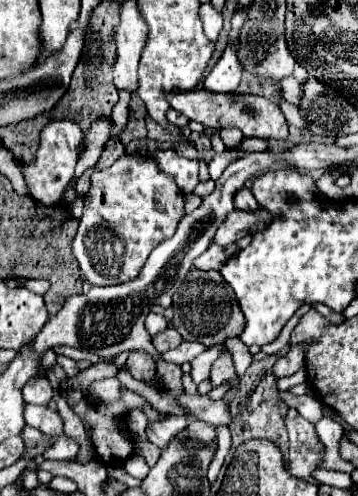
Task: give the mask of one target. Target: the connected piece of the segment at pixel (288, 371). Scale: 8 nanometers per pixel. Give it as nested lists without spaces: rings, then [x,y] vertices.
[[[291,347],[291,351],[285,355],[285,357],[281,357],[281,359],[277,359],[277,363],[273,365],[273,373],[275,373],[275,377],[277,379],[281,379],[281,377],[291,377],[293,373],[297,373],[299,369],[303,369],[305,367],[305,349],[303,347]]]

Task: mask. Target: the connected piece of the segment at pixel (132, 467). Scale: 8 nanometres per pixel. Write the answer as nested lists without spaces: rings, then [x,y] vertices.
[[[135,455],[125,461],[125,471],[137,479],[145,479],[145,475],[149,473],[149,467],[141,455]]]

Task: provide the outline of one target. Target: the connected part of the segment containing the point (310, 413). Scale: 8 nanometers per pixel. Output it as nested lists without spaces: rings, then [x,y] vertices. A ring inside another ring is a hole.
[[[283,391],[283,393],[279,393],[279,397],[289,407],[297,409],[299,415],[311,423],[317,423],[323,417],[322,404],[315,396],[303,395],[303,397],[293,397],[287,391]]]

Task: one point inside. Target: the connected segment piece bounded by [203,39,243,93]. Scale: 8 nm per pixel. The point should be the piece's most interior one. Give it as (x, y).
(226, 75)

